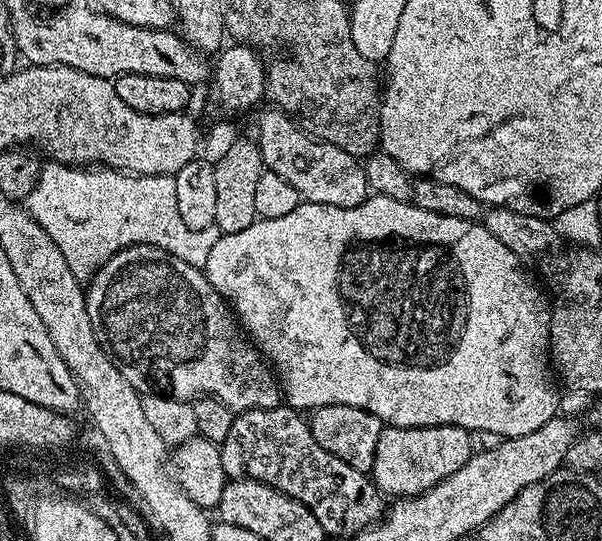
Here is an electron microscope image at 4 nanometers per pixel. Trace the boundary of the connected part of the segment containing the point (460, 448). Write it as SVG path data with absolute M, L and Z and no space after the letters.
M440 424L430 428L382 427L371 479L384 494L393 498L420 496L431 486L459 470L473 455L469 429Z

